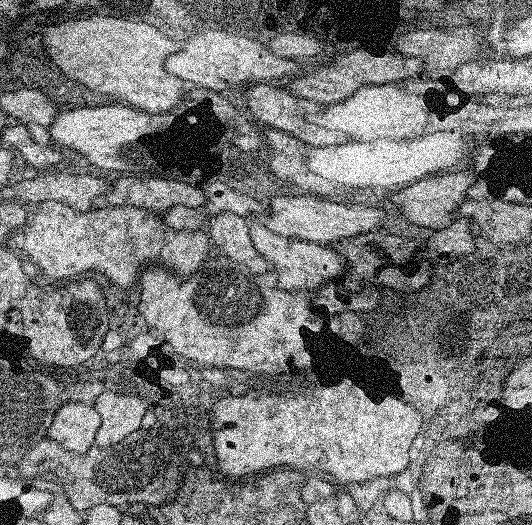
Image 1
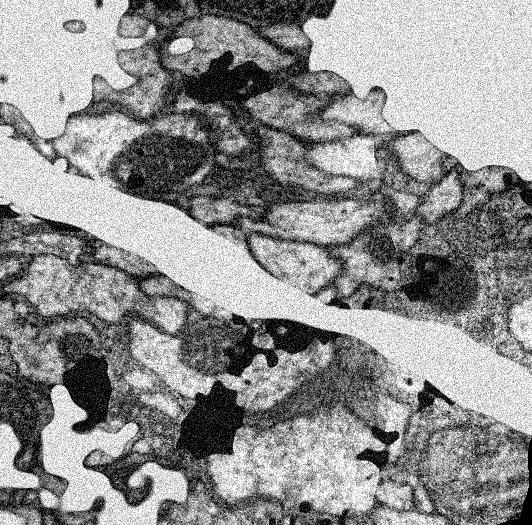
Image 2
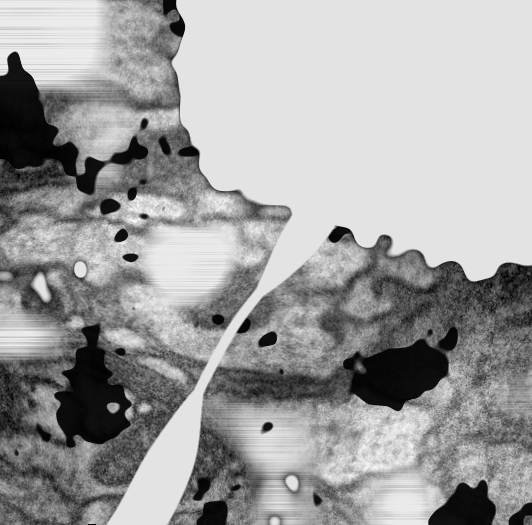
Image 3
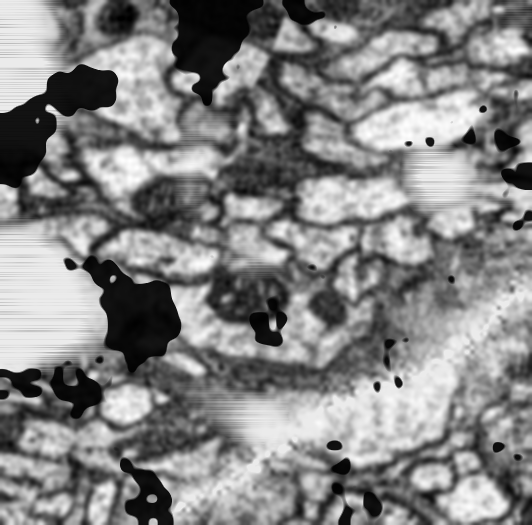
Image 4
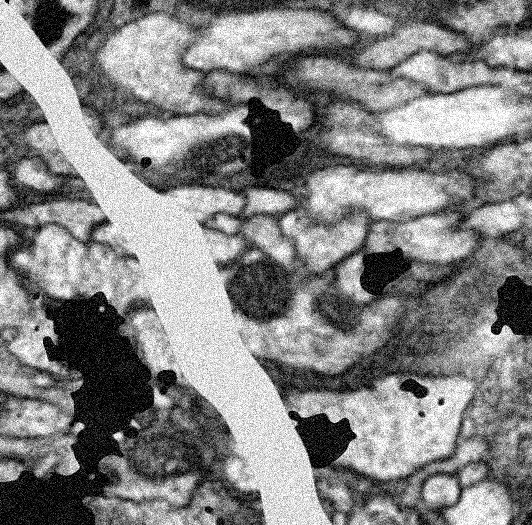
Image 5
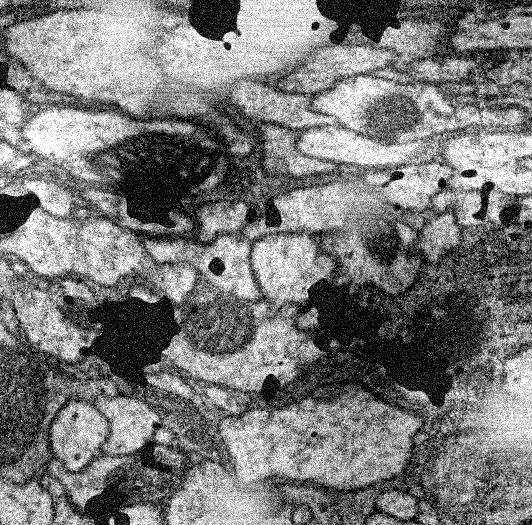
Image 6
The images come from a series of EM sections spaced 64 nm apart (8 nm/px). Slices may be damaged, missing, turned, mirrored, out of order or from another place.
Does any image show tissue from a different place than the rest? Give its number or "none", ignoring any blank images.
none

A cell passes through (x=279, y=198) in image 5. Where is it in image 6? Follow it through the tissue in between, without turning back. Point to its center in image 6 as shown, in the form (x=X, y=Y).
(x=222, y=218)

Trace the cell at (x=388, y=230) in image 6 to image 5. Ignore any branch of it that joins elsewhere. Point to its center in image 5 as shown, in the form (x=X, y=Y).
(x=438, y=240)

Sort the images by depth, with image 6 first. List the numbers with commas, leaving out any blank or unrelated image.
6, 2, 1, 3, 4, 5

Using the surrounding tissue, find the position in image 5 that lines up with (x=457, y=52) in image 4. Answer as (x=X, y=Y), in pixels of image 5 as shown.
(x=476, y=53)

